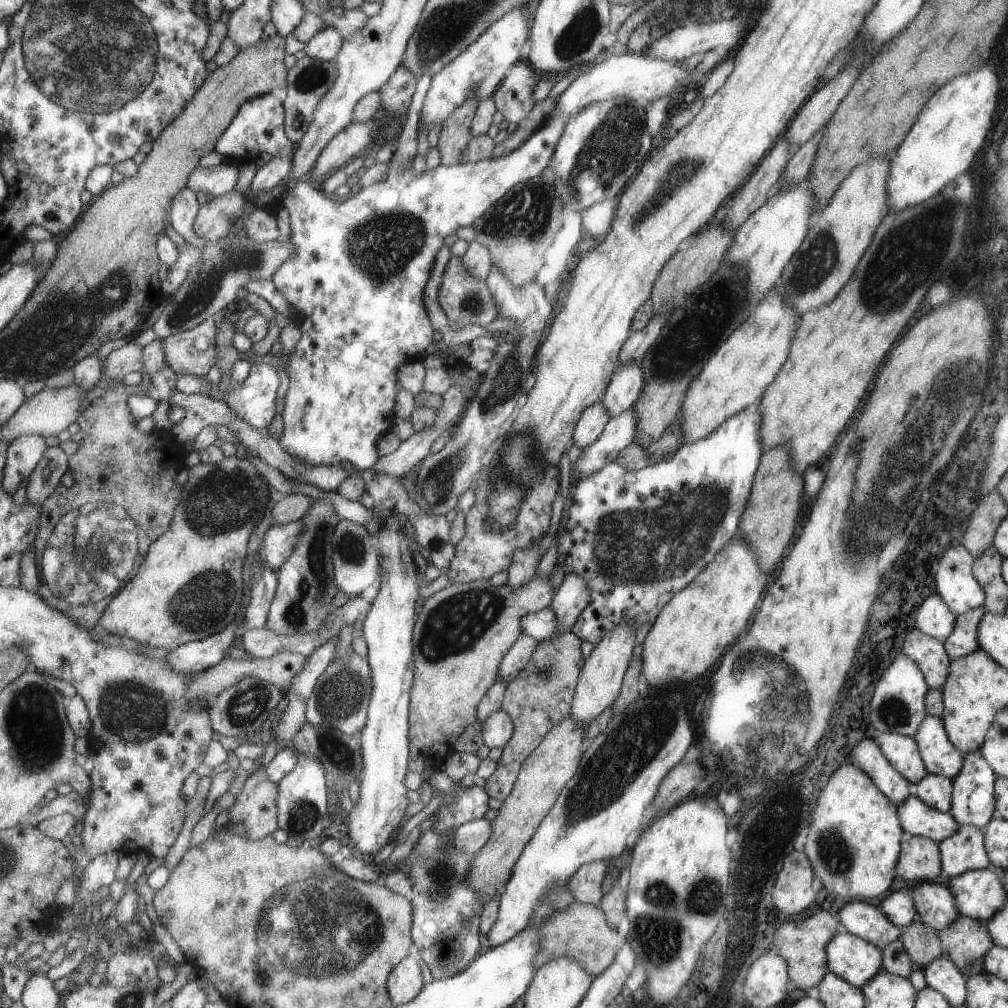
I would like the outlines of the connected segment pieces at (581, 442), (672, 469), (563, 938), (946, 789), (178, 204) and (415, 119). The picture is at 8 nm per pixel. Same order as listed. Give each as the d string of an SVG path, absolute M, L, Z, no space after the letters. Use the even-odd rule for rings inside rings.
M602 403L591 405L589 409L581 415L577 423L573 441L576 446L586 449L590 447L604 431L604 426L608 424L611 417Z
M760 400L754 402L753 405L746 406L745 409L740 410L737 414L730 416L725 422L722 422L722 425L717 430L708 434L704 439L682 445L670 461L648 465L645 468L634 471L627 470L617 463L611 463L605 465L601 470L579 478L574 491L573 504L569 510L568 523L564 528L559 527L557 531L556 537L559 536L559 556L556 564L559 564L560 561L564 562L565 576L568 573L576 572L587 581L591 589L590 603L587 605L587 608L584 608L584 611L578 616L576 623L571 628L573 634L576 634L582 642L588 641L596 645L605 637L606 632L614 629L615 625L623 621L630 623L630 620L634 620L637 629L640 629L645 623L650 623L651 626L654 625L658 614L661 614L661 611L669 605L669 602L678 593L681 593L710 562L713 562L714 558L736 536L743 520L750 494L753 492L754 478L756 477L758 466L761 464L763 453L762 437L760 434L762 413L761 407L758 404L760 404Z
M574 902L566 910L556 912L552 918L548 918L542 924L542 944L540 952L534 958L534 968L538 970L543 964L554 960L554 958L574 958L584 970L589 971L590 976L596 978L613 964L614 956L624 946L627 936L622 936L617 928L610 926L606 920L606 914L602 912L600 905L590 906Z
M927 772L920 782L914 784L911 794L942 812L949 812L953 806L952 780L946 776Z
M188 189L181 190L169 205L168 221L172 228L182 236L187 244L200 244L200 238L194 231L194 224L196 216L200 211L200 204L196 197L196 191Z
M620 50L614 55L601 59L595 64L589 71L580 75L568 89L560 95L557 99L557 112L537 131L534 132L522 144L521 148L514 150L508 156L503 158L490 158L484 161L476 163L459 163L456 165L439 165L438 168L432 168L432 170L424 170L422 174L416 174L412 163L414 162L415 155L417 154L416 141L419 135L419 125L421 124L422 110L425 104L425 99L428 90L431 86L433 76L426 72L420 79L417 80L417 89L414 94L414 99L410 106L408 119L406 126L402 128L400 132L400 139L398 140L398 148L394 150L394 155L390 162L388 162L388 171L386 174L386 182L380 181L367 188L362 187L360 192L352 198L337 199L334 196L324 195L318 191L314 186L304 181L293 181L289 185L289 192L283 199L282 206L288 209L290 213L290 240L289 242L293 247L293 255L289 260L286 260L276 273L272 276L270 281L280 293L287 299L290 306L295 307L295 312L298 316L302 316L302 322L300 322L300 341L294 346L294 349L290 352L286 372L290 377L290 387L286 394L286 404L284 406L284 412L282 419L285 422L285 430L280 438L279 444L299 461L304 460L306 463L312 463L313 465L338 465L340 461L348 462L350 466L359 469L372 469L380 460L378 454L378 448L376 448L376 440L378 434L386 432L392 424L392 420L386 420L392 416L392 410L394 410L394 398L396 398L396 388L394 388L394 374L398 372L400 366L408 362L408 360L420 360L420 356L426 352L426 348L432 344L434 340L434 328L432 328L432 322L424 310L424 286L430 278L430 270L434 266L434 260L436 260L436 252L442 248L444 244L444 238L452 235L452 232L456 232L459 228L468 227L468 224L478 221L492 206L494 206L500 198L503 198L515 185L520 183L520 180L526 180L526 178L532 178L532 176L538 176L541 174L549 164L550 158L553 156L555 147L558 140L561 138L565 125L568 120L576 115L583 107L589 106L595 101L606 101L613 97L627 97L634 101L643 101L645 104L653 102L662 98L670 97L675 91L677 97L682 97L684 88L690 84L698 83L697 75L694 74L694 70L688 70L682 66L682 62L672 61L669 59L660 59L659 57L650 57L646 54L628 53Z

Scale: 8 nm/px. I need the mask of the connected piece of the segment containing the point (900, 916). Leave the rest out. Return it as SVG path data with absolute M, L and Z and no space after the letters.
M894 890L878 905L894 926L902 928L918 919L917 906L914 906L914 899L909 891Z

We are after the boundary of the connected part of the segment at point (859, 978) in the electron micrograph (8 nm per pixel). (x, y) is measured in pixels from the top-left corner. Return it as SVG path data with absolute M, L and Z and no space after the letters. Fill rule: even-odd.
M843 929L826 944L829 972L857 987L866 985L883 969L882 958L881 948Z

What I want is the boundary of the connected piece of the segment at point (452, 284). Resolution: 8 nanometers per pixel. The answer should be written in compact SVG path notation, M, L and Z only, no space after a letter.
M452 255L444 270L443 279L438 294L438 303L446 313L447 322L452 329L464 330L468 324L486 327L499 318L501 312L496 302L493 302L492 297L488 295L487 280L473 275L461 257Z

